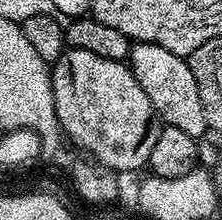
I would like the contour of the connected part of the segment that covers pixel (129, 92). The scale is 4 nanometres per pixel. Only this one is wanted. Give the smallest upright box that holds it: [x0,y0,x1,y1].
[51,48,161,174]

